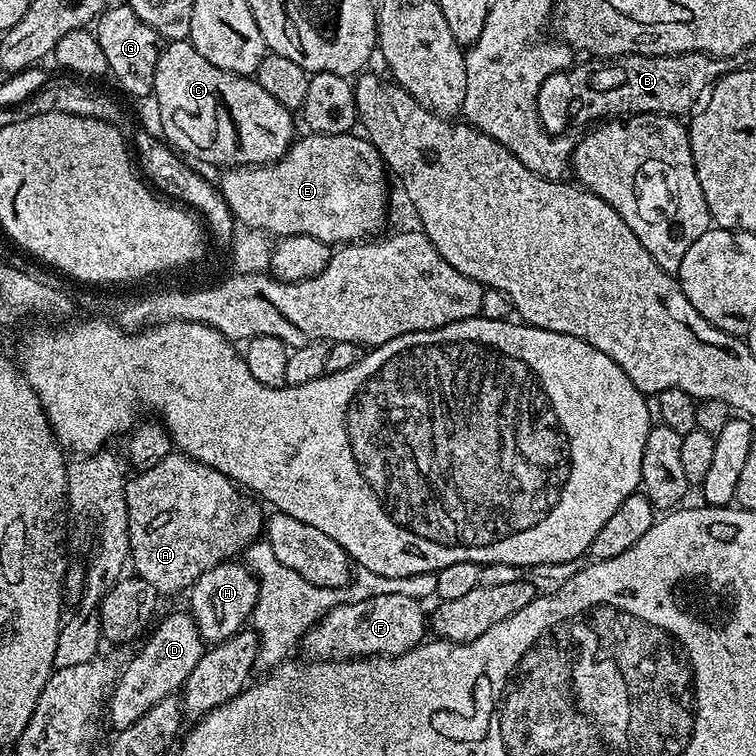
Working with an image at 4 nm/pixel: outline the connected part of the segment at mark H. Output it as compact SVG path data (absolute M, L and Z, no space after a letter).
M225 562L199 576L192 584L186 599L187 611L200 628L200 635L213 646L221 640L230 639L249 623L259 600L259 582L244 562Z

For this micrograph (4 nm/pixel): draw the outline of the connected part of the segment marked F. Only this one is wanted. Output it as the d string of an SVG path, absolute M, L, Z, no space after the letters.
M383 594L378 597L365 598L361 601L338 605L330 610L321 620L313 625L302 639L302 648L309 652L313 661L318 660L351 660L369 656L401 656L412 648L425 643L426 632L425 605L414 598L401 594Z

